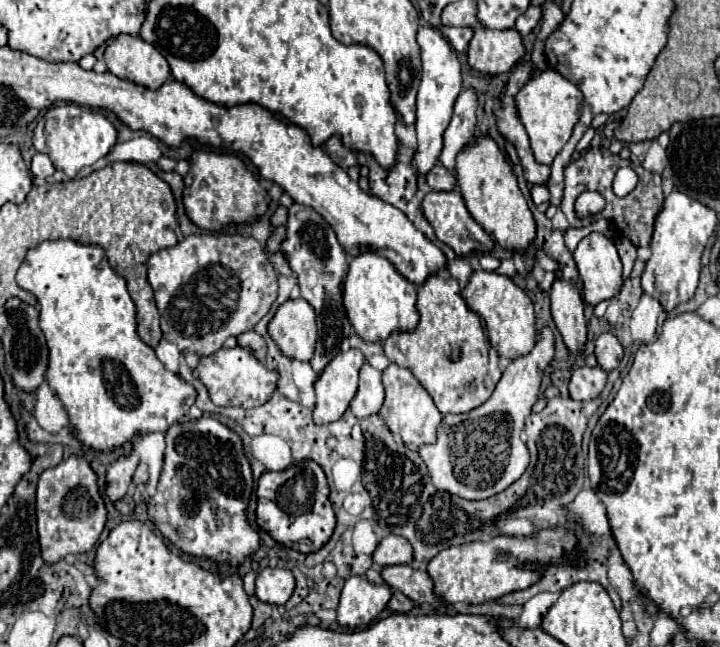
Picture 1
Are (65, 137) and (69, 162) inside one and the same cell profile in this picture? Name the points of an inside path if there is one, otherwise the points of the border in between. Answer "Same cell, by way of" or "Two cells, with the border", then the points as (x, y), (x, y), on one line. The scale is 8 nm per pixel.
Same cell, by way of (72, 146)

